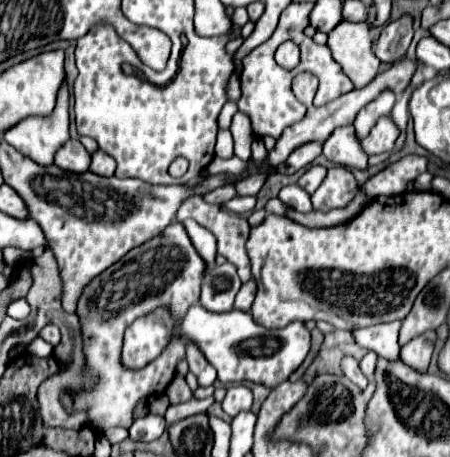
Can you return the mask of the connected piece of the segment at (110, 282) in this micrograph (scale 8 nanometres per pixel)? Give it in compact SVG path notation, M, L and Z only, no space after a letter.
M173 221L161 235L131 249L123 259L113 263L85 287L77 305L77 315L83 325L87 363L91 371L99 375L99 385L77 397L63 395L63 405L67 407L67 411L87 409L87 421L93 423L93 427L99 431L115 425L127 429L133 423L131 413L137 401L165 391L165 387L173 379L175 365L185 357L183 341L173 339L161 357L157 357L143 369L129 371L127 367L123 367L119 357L121 331L125 331L125 327L137 317L151 313L155 307L171 307L173 315L181 317L191 305L199 303L205 269L207 263L199 259L199 253L195 251L185 227Z

